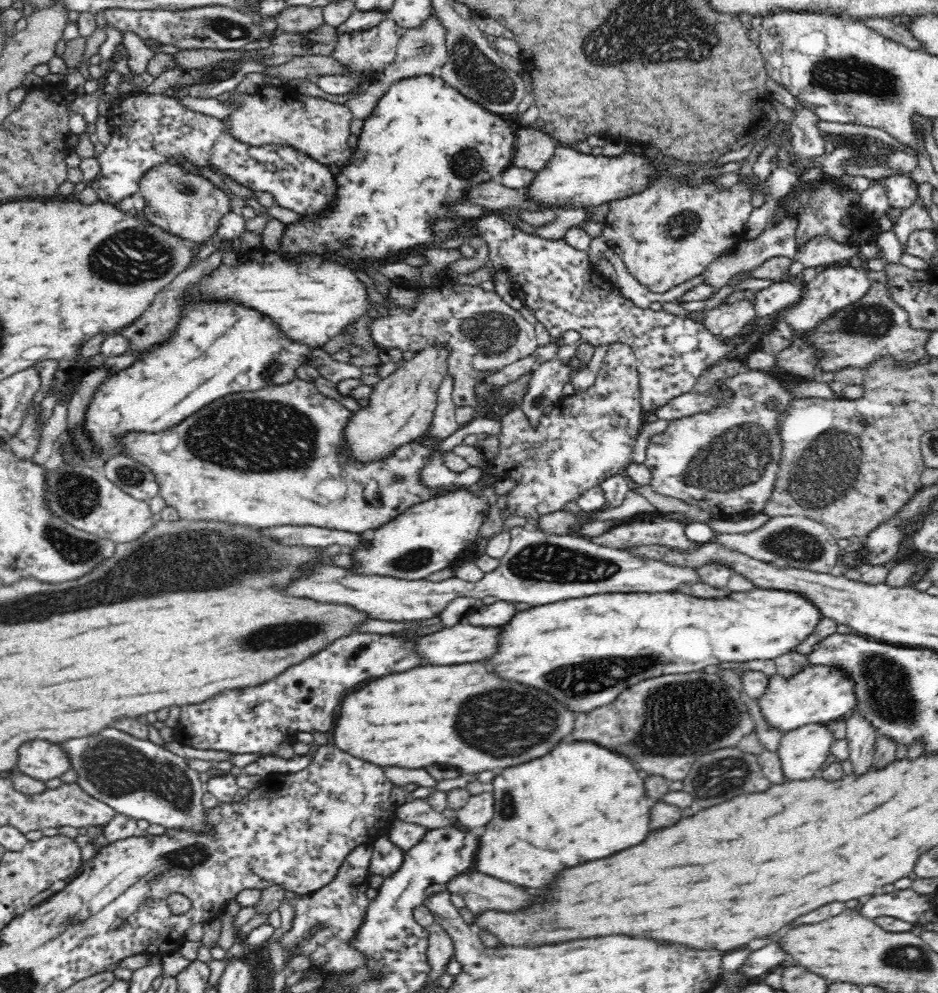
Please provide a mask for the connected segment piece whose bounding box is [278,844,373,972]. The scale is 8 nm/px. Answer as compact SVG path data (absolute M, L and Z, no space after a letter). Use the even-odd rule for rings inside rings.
M371 844L357 846L344 859L332 882L312 893L296 895L292 901L292 927L278 939L289 958L296 955L308 956L315 966L321 966L329 972L354 970L364 964L362 953L352 949L348 944L360 928L371 901L366 897L366 891L370 888L368 882L372 854Z

